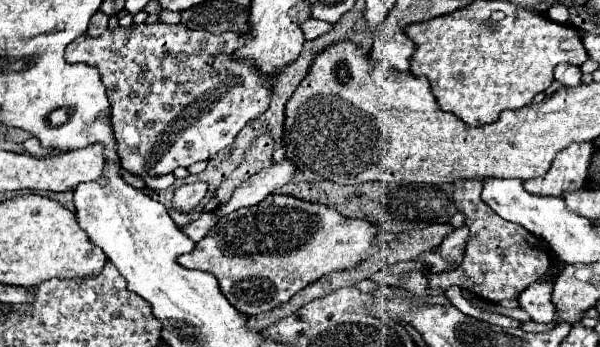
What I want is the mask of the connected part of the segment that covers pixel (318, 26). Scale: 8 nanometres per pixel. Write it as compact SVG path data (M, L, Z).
M308 18L306 22L302 22L302 32L304 32L304 36L306 36L306 40L314 40L314 38L318 38L318 36L322 36L322 34L326 34L330 28L332 28L332 24L328 24L328 22L322 22L322 20L314 20L314 18Z

